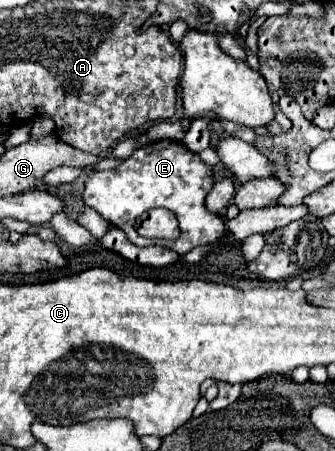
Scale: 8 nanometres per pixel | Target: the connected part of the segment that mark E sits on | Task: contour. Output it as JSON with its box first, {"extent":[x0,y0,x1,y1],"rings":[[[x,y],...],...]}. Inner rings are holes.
{"extent":[84,140,226,252],"rings":[[[160,140],[136,150],[130,158],[122,162],[122,166],[114,170],[92,170],[84,188],[84,202],[92,210],[96,210],[108,224],[122,228],[128,240],[136,246],[160,244],[174,252],[190,252],[196,246],[214,244],[218,238],[222,238],[226,228],[224,218],[208,212],[204,206],[204,198],[210,192],[212,184],[212,166],[202,164],[198,156],[190,152],[184,144],[174,140]],[[150,208],[168,208],[176,216],[180,228],[180,236],[176,240],[150,240],[136,234],[136,218]]]}

